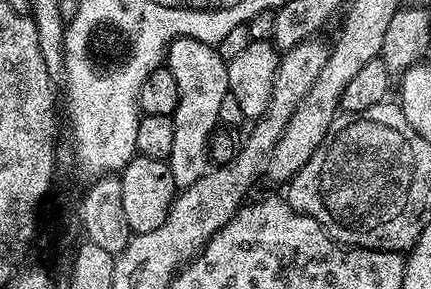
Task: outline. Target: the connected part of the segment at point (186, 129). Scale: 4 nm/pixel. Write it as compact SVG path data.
M174 38L167 47L167 65L171 76L175 76L175 84L179 84L179 104L171 115L175 124L175 140L171 144L171 156L167 161L175 176L175 184L179 188L184 188L202 178L210 165L209 137L219 126L219 103L223 101L223 96L230 94L227 64L210 43L200 42L194 38Z

